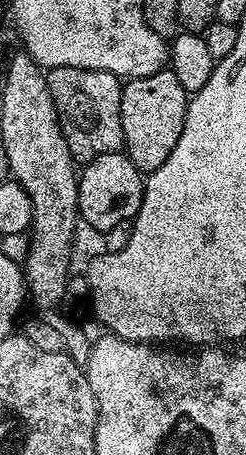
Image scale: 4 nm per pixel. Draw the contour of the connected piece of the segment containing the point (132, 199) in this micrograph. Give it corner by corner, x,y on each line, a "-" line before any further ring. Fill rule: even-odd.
126,153
97,156
86,163
79,174
79,216
95,230
106,232
134,219
143,203
145,178

